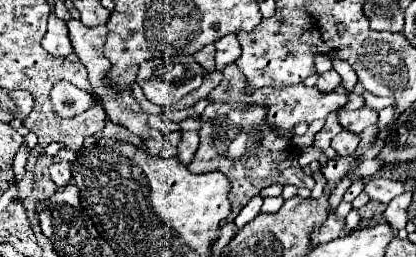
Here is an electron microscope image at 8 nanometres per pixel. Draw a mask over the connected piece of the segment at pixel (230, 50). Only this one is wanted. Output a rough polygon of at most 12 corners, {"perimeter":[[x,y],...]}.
{"perimeter":[[235,34],[217,40],[217,70],[233,64],[241,56]]}

